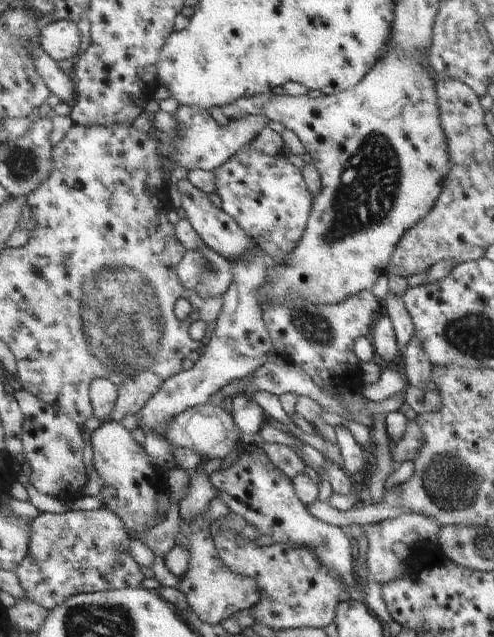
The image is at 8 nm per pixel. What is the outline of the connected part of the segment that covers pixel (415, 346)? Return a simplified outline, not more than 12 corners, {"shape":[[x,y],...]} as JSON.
{"shape":[[418,336],[402,351],[409,385],[431,380],[433,363]]}

